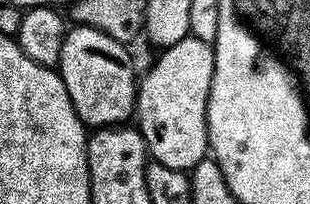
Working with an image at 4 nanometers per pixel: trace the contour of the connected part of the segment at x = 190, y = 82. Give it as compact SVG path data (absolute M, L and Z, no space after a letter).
M190 36L164 47L158 54L161 55L154 60L153 67L143 74L137 87L135 125L141 131L148 157L152 161L167 164L167 168L189 172L210 153L207 108L215 68L213 48L210 43Z

